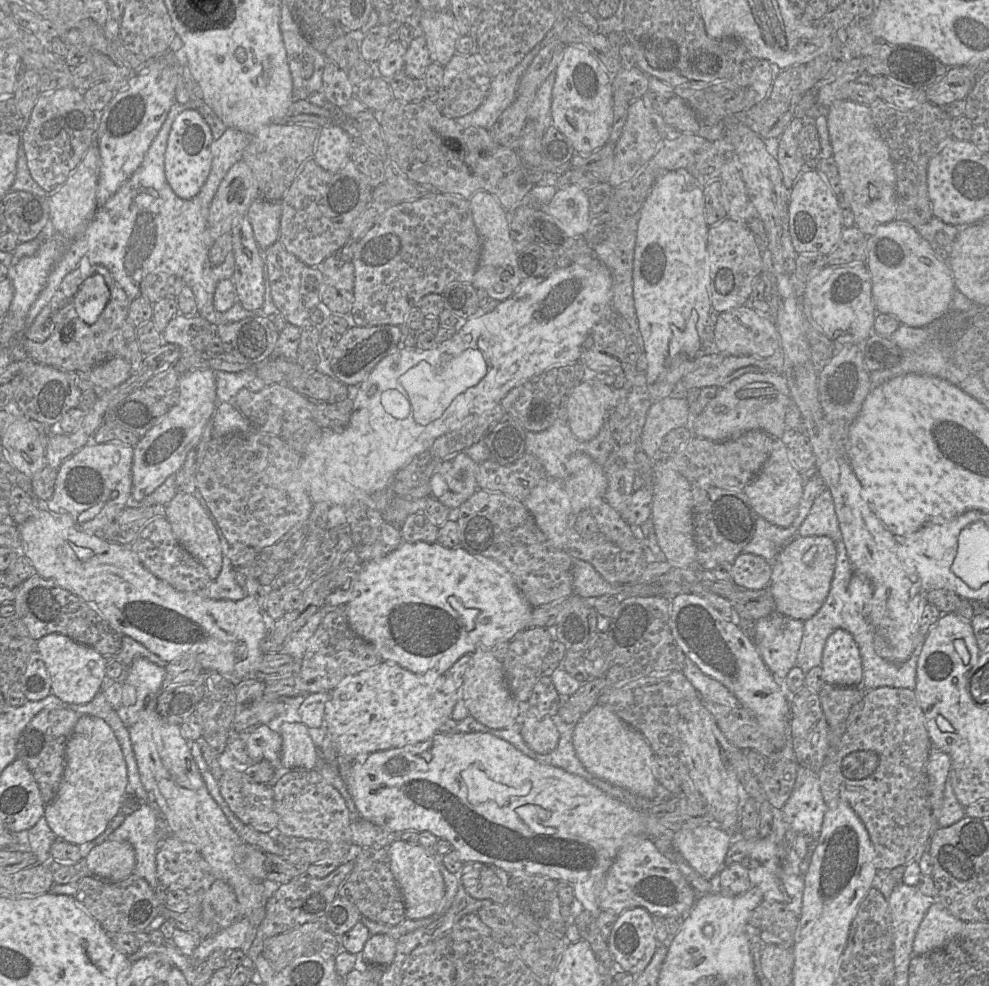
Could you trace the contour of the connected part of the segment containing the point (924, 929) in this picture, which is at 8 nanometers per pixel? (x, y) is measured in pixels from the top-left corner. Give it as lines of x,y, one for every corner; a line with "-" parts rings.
938,903
927,910
914,938
914,956
944,947
964,929
966,922
951,915

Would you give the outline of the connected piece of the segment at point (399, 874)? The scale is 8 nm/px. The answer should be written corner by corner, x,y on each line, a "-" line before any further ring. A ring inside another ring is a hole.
396,838
387,847
391,871
401,889
405,902
405,914
409,919
431,916
445,895
445,882
433,856
420,844
409,844

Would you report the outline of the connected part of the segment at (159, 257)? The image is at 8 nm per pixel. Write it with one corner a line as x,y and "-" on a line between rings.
187,103
173,104
140,167
102,207
98,207
82,234
67,246
53,266
44,289
30,307
25,319
25,330
31,326
30,324
49,303
64,277
79,267
83,257
86,257
91,265
106,267
130,300
140,295
141,282
148,274
165,272
176,275
192,289
199,315
213,326
238,322
256,315
271,317
279,312
273,302
271,287
267,281
266,253
261,248
260,257
265,286
262,309
248,311
238,301
225,312
218,312
215,309
216,286
223,279
232,279
235,270
235,256
231,251
222,264
213,266
210,263
209,251
214,241
208,232
208,214
222,180
230,168
242,160
251,135
228,127
223,135
214,140
212,144
212,167
200,192
192,199
182,199
174,193
167,182
164,159
173,121
177,115
187,109
189,109

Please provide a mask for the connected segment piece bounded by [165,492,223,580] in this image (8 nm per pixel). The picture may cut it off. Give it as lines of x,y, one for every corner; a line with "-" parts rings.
177,492
166,505
165,516
180,545
206,568
212,580
216,579
222,568
221,544
214,524
200,502
193,494

